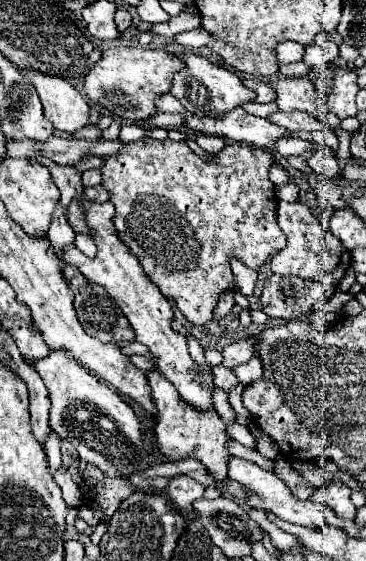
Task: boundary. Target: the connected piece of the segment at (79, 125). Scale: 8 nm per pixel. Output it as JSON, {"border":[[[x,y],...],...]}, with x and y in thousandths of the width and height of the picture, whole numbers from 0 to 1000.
{"border":[[[66,123],[60,130],[77,134],[77,141],[93,148],[120,187],[120,209],[158,234],[202,241],[246,219],[240,180],[180,141],[120,134],[93,123]]]}

